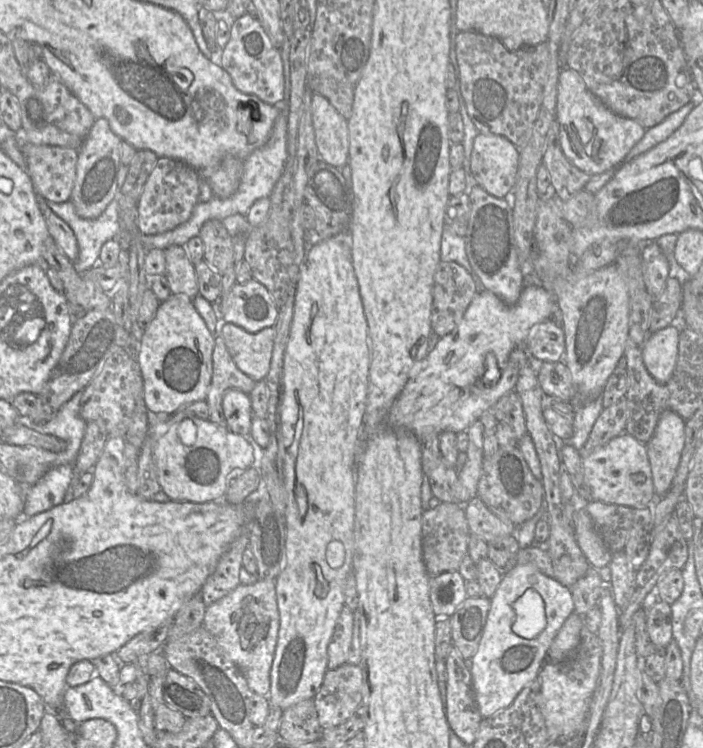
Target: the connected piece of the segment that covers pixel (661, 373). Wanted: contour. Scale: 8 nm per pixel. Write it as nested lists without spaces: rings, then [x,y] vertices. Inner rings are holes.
[[[682,320],[649,335],[643,346],[643,361],[649,374],[659,383],[667,382],[675,369]]]

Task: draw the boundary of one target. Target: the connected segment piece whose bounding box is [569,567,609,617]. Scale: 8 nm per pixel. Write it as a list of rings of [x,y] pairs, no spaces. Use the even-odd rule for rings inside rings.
[[[589,567],[586,574],[569,588],[574,603],[574,613],[584,617],[598,605],[606,586],[609,586],[609,583],[602,581],[598,569]]]

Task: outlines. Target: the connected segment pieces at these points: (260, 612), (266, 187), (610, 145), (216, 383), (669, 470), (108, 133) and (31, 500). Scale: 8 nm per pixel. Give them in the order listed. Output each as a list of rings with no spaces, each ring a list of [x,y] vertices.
[[[259,579],[251,585],[240,584],[228,595],[206,607],[203,626],[245,677],[252,692],[260,696],[268,696],[271,688],[271,668],[280,627],[275,581]]]
[[[283,64],[284,69],[284,98],[279,105],[279,114],[275,119],[272,132],[267,142],[259,148],[253,150],[246,159],[243,160],[243,173],[240,184],[228,198],[220,198],[213,194],[212,198],[206,202],[197,203],[192,210],[191,216],[187,221],[178,225],[174,229],[154,235],[141,235],[141,243],[145,250],[165,249],[171,245],[185,246],[187,241],[199,234],[204,222],[211,219],[222,221],[224,218],[233,214],[246,215],[252,204],[262,197],[269,197],[275,183],[281,176],[287,158],[287,117],[288,105],[291,91],[290,83],[290,64]]]
[[[563,67],[560,72],[556,119],[564,155],[574,166],[590,176],[620,165],[646,130],[639,122],[620,116],[606,107],[588,90],[582,77],[569,67]]]
[[[218,328],[212,354],[211,383],[205,400],[209,407],[209,420],[221,427],[227,427],[222,411],[222,398],[225,391],[237,389],[249,395],[255,383],[237,368]]]
[[[672,410],[664,411],[651,439],[646,443],[656,497],[664,496],[672,487],[685,444],[685,420]]]
[[[105,118],[96,119],[89,134],[78,149],[76,179],[71,193],[71,202],[76,213],[84,219],[95,219],[106,209],[116,195],[120,168],[120,144],[122,139],[110,129]]]
[[[74,464],[50,468],[35,484],[25,488],[24,517],[32,517],[64,503]]]

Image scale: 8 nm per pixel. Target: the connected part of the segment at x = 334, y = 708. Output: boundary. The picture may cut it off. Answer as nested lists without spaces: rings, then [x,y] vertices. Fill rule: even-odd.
[[[346,663],[334,670],[328,669],[313,699],[322,729],[334,728],[347,721],[365,701],[365,679],[360,665]]]

